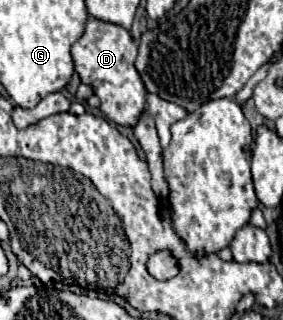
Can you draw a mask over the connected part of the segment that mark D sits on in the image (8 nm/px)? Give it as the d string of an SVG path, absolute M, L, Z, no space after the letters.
M92 17L86 23L82 39L78 39L78 43L74 43L72 47L74 67L82 83L90 85L94 93L100 97L100 111L106 115L106 119L122 127L134 127L146 109L146 87L134 67L136 55L138 49L124 27Z

